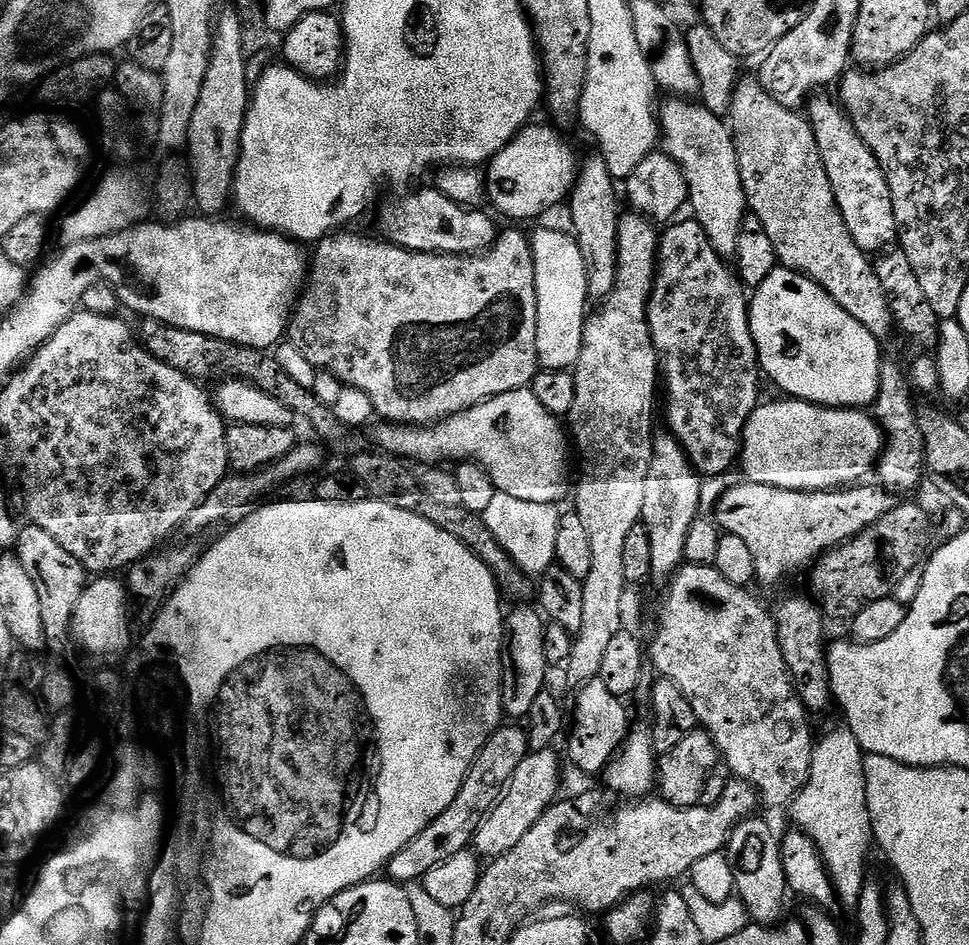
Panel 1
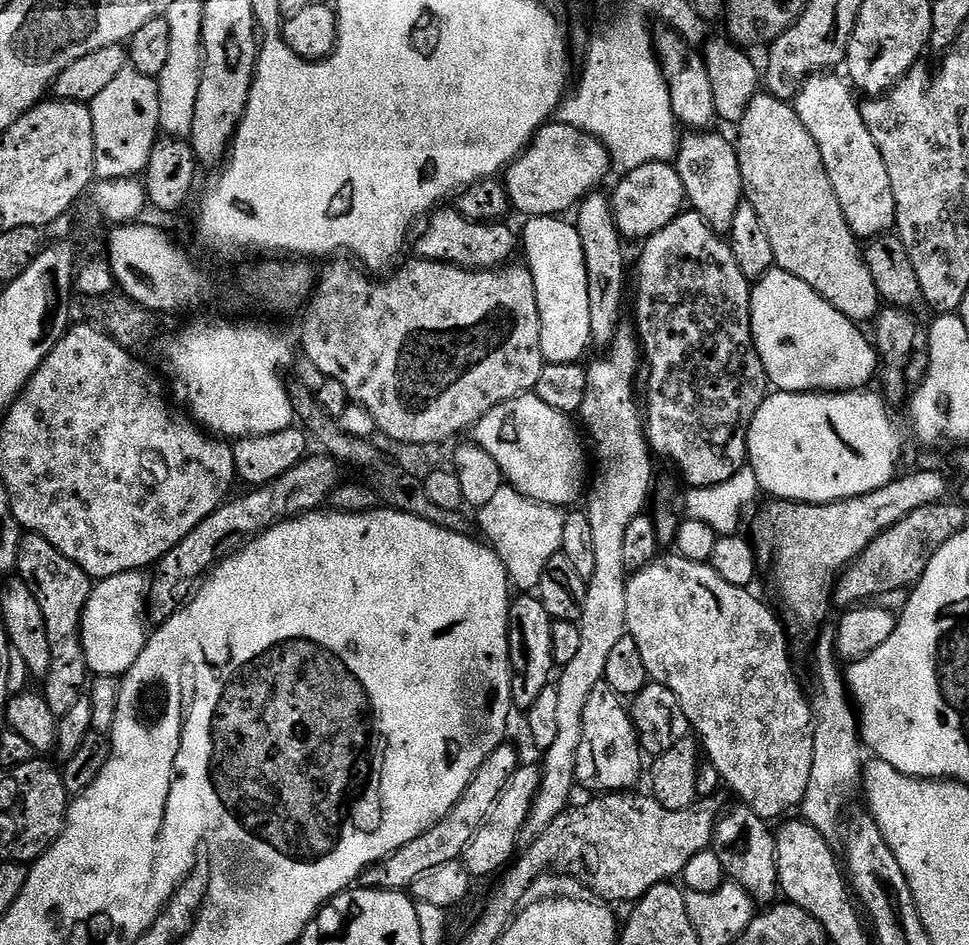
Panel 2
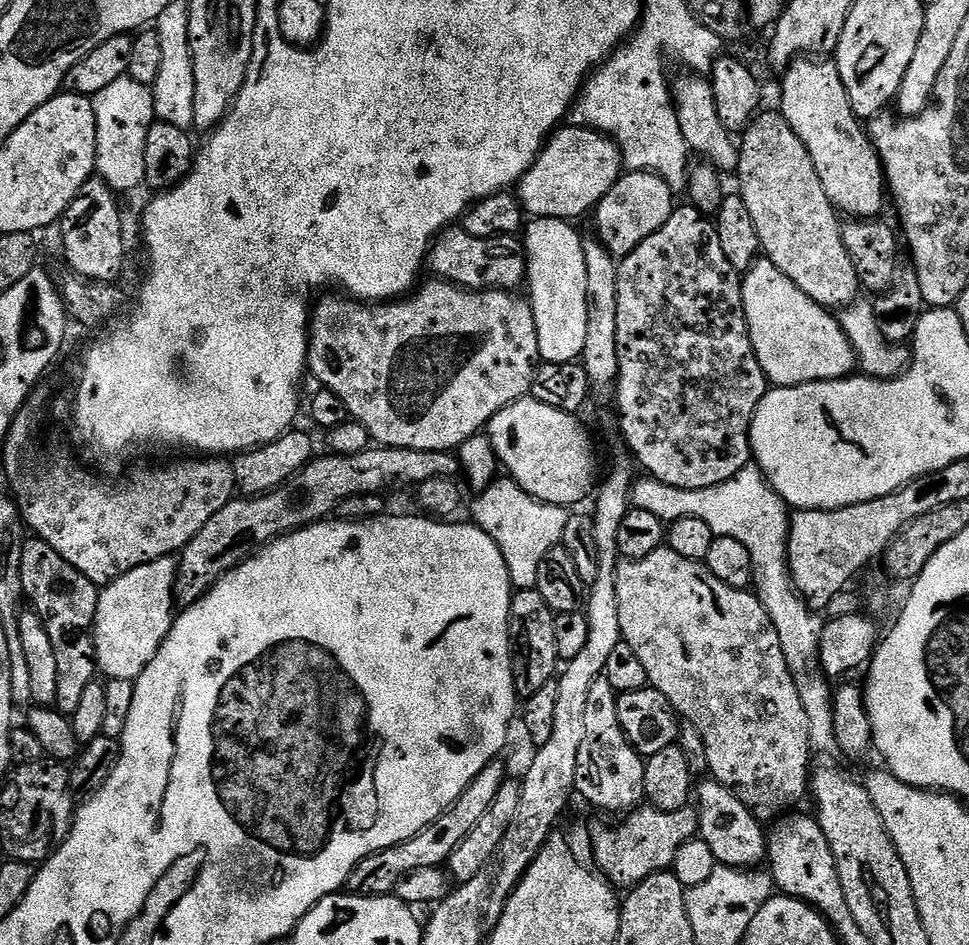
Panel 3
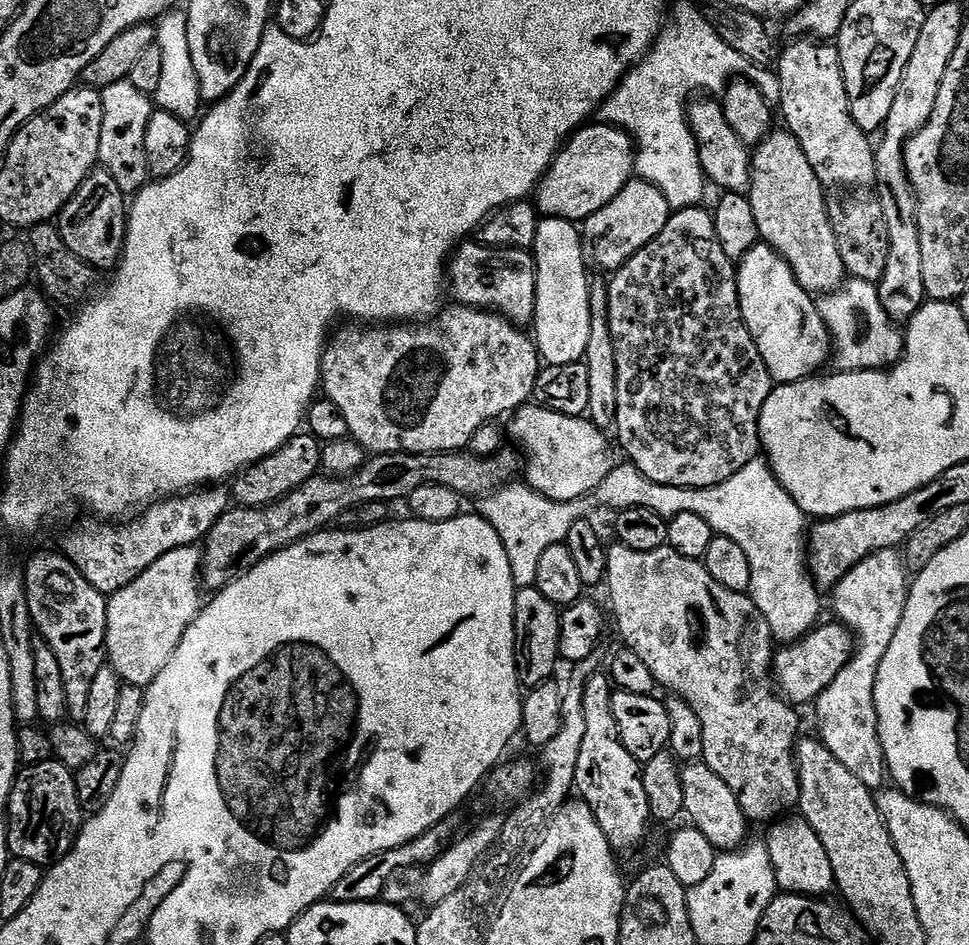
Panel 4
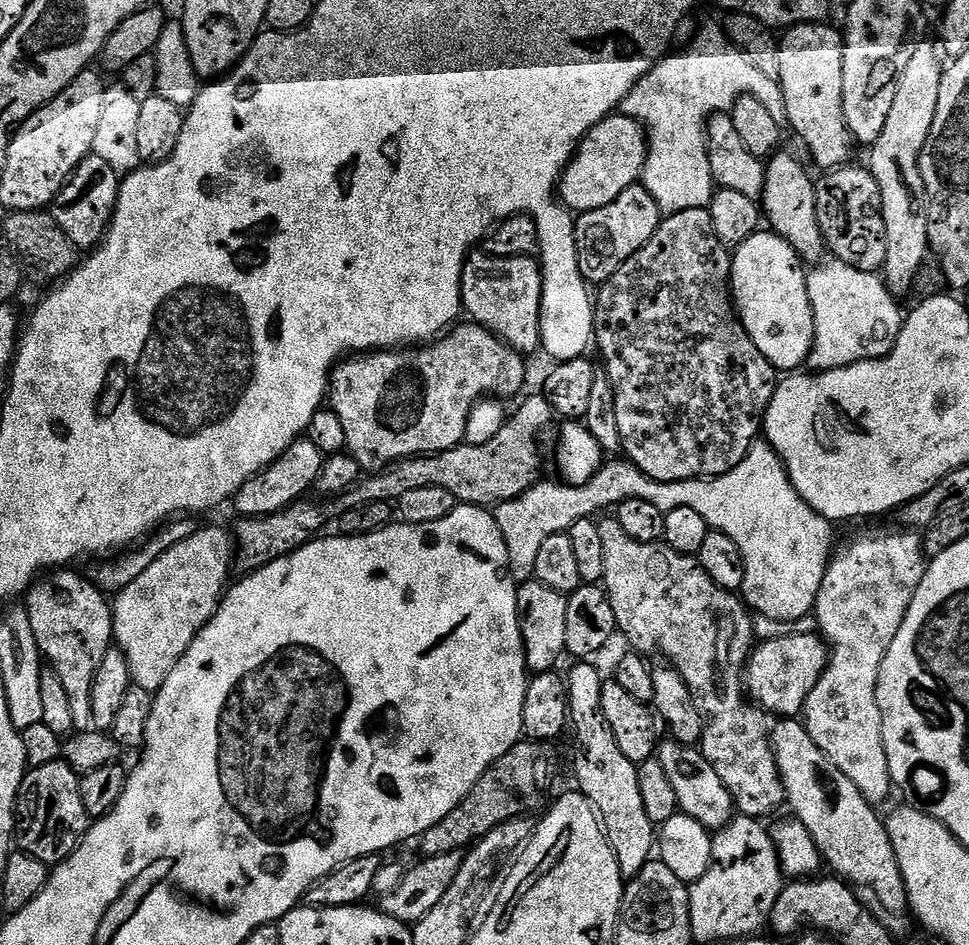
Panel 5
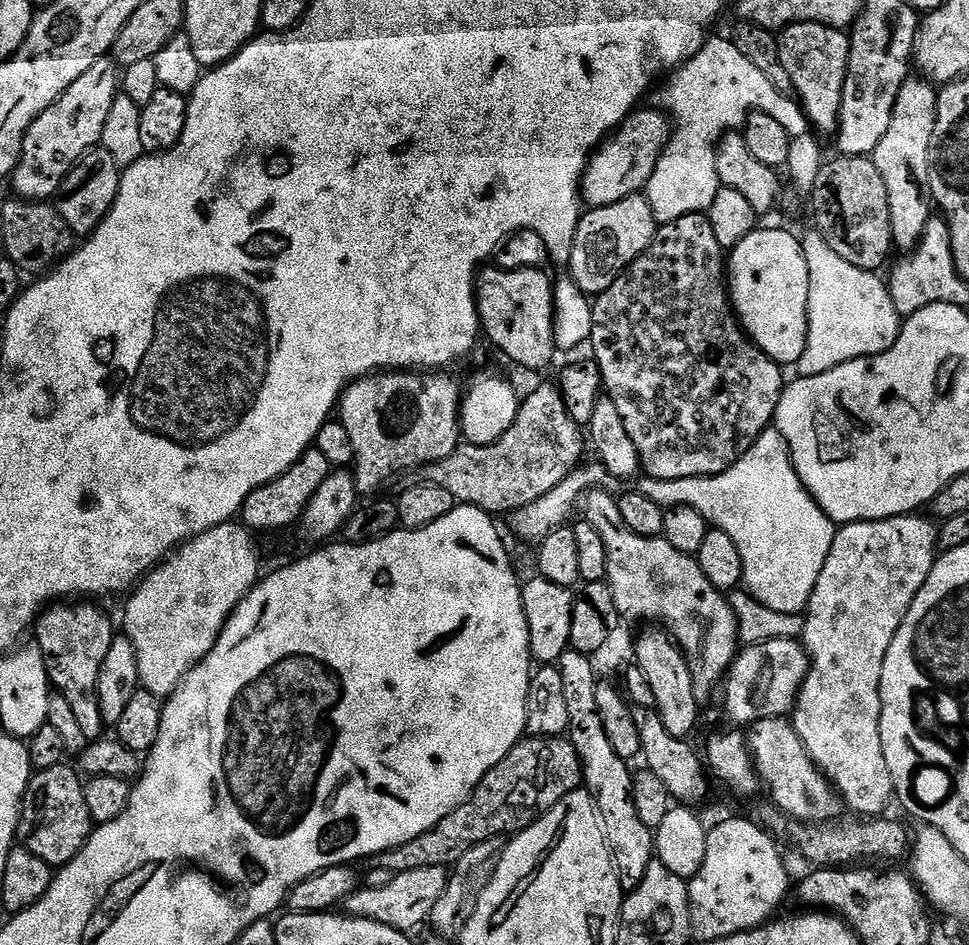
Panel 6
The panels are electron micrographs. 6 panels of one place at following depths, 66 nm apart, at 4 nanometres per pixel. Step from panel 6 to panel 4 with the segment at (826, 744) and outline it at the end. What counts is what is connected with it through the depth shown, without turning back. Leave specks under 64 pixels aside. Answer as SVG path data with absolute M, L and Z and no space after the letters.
M887 548L860 560L830 592L835 619L849 628L858 643L848 665L814 701L816 724L820 727L818 739L846 770L850 770L850 774L854 774L854 778L858 778L858 782L873 790L879 789L879 784L886 780L874 686L878 666L882 666L882 658L886 658L886 650L890 650L890 642L894 642L894 634L898 634L909 587L910 569L903 555L895 548Z

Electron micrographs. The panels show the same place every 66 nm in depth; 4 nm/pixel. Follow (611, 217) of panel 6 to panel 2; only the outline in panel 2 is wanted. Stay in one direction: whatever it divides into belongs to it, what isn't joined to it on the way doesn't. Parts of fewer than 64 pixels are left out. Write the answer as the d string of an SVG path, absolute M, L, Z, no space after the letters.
M654 162L646 166L638 166L638 170L630 170L619 177L616 189L610 192L612 213L616 228L625 241L643 242L648 237L658 234L674 218L679 216L686 204L682 178L675 167L668 162Z

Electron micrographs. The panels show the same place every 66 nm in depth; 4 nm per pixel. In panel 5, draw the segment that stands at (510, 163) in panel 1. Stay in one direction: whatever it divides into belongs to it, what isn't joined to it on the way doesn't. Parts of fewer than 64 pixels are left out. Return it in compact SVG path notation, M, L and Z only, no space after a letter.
M623 114L607 116L580 141L575 156L561 177L560 196L564 207L573 214L583 214L590 210L602 210L602 206L610 206L610 202L614 202L622 190L634 186L643 177L647 157L648 134L643 125Z

